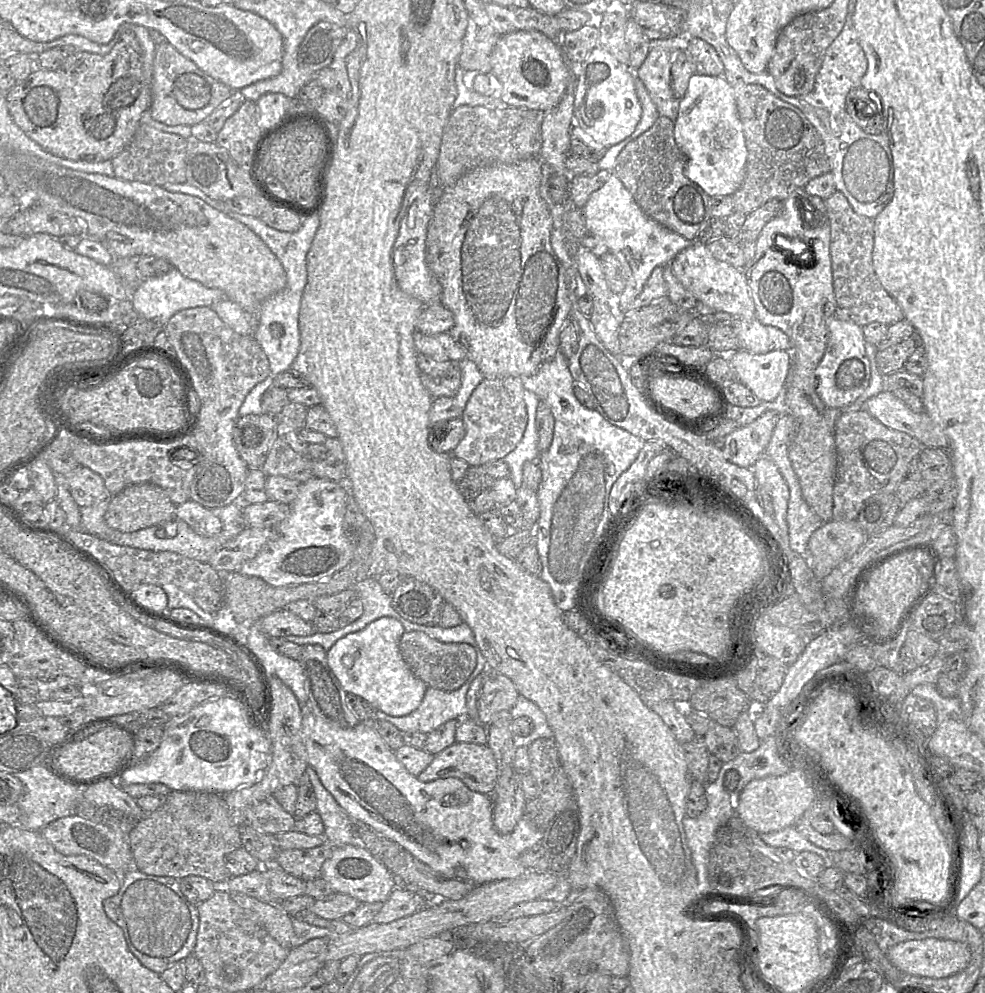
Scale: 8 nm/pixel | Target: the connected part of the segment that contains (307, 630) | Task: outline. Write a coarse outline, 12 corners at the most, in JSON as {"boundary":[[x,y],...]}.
{"boundary":[[280,609],[261,619],[270,638],[310,636],[311,622]]}

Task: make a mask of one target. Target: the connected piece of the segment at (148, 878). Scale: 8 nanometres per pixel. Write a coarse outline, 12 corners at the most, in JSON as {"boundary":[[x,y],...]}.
{"boundary":[[136,868],[104,900],[159,975],[193,954],[198,905],[179,879]]}

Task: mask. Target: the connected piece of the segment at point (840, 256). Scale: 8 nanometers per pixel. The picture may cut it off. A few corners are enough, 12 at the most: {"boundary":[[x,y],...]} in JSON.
{"boundary":[[837,190],[830,223],[834,315],[904,319],[873,268],[874,219]]}

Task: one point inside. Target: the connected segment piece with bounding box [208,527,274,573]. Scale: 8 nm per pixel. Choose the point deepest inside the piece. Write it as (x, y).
(246, 545)

